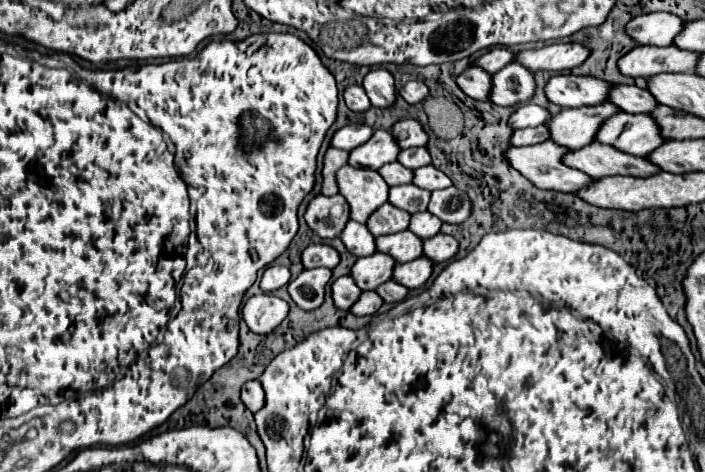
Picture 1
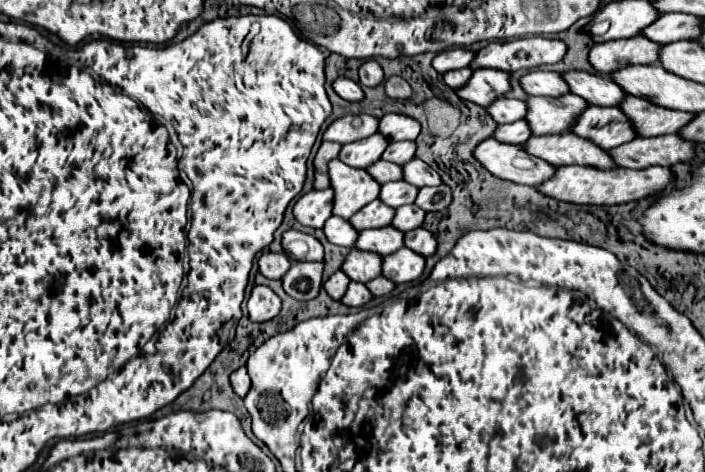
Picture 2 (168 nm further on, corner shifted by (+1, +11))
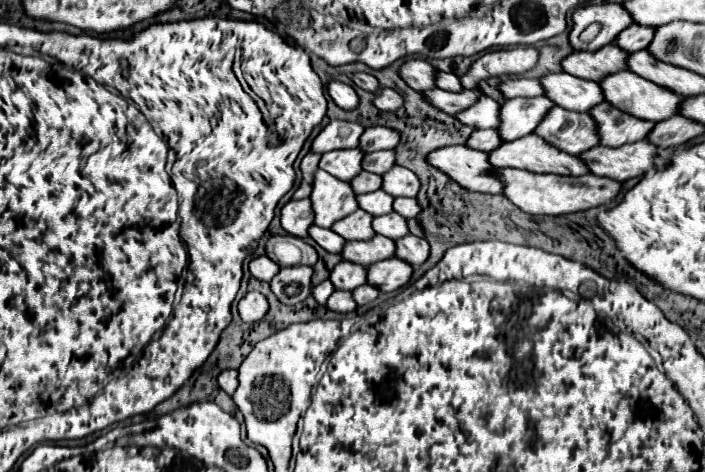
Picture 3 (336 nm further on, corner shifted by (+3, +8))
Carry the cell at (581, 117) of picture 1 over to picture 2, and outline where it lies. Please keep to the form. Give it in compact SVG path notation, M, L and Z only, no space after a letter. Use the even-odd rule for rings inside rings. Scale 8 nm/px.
M574 93L562 97L530 97L530 115L526 115L526 121L530 123L532 135L560 135L576 125L578 113L586 107L586 99Z

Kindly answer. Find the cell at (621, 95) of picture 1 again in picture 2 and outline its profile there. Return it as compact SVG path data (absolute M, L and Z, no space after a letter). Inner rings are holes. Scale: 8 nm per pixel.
M564 73L570 91L584 97L590 105L620 105L626 97L626 91L614 83L610 77L592 75L592 73Z

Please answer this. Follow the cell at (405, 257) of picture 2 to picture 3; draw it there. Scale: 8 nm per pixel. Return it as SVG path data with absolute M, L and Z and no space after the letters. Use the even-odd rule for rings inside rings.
M394 258L376 262L366 268L366 282L376 286L380 292L394 292L408 284L412 276L412 266Z

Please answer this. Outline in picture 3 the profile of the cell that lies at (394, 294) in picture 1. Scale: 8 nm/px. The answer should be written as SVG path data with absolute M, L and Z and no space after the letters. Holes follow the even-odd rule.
M362 284L360 288L352 290L352 298L354 298L354 302L356 302L358 306L376 300L376 296L378 296L378 290L376 290L374 286L370 286L370 284Z

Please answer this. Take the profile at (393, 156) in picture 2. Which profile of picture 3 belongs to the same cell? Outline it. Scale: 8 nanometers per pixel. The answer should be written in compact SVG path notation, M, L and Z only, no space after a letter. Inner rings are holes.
M380 150L380 152L370 152L362 158L362 170L374 172L374 174L384 174L394 166L394 156L392 150Z

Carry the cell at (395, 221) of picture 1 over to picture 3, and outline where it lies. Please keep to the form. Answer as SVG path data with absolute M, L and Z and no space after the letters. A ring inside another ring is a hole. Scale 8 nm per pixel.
M356 210L356 212L352 212L352 214L348 214L346 218L342 218L342 220L338 220L338 222L334 222L332 224L332 230L336 232L336 234L340 234L344 240L368 240L368 238L372 238L376 232L372 230L372 226L370 226L370 222L372 222L372 216L368 216L366 212L360 212L360 210Z

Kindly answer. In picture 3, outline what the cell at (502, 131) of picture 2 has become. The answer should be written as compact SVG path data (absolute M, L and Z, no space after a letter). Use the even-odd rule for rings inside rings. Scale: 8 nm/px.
M476 130L470 134L470 140L466 140L466 144L468 144L468 148L488 152L488 148L502 144L502 140L496 136L496 130Z

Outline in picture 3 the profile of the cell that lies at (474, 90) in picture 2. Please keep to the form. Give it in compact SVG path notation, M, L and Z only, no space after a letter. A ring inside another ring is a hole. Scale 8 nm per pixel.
M432 88L432 90L422 92L422 96L428 104L438 108L440 112L456 114L456 112L460 112L460 108L468 108L468 104L476 96L480 96L480 90L462 90L460 94L452 94L452 92L444 92L440 88Z

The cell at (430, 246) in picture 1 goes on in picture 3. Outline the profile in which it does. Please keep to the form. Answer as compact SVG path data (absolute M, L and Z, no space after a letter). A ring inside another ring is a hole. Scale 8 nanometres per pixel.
M414 234L396 240L396 258L412 264L412 268L418 268L422 262L426 262L428 250L430 250L428 242Z

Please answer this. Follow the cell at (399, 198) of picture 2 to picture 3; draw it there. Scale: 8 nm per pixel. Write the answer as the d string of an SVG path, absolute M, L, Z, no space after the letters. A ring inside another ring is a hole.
M368 192L364 196L356 196L358 208L368 212L370 216L382 216L382 214L390 214L392 212L392 196L388 196L386 192Z

